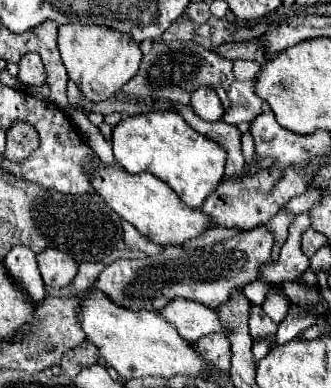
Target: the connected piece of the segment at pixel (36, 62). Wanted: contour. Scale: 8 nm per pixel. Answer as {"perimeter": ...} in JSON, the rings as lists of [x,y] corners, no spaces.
{"perimeter":[[[28,53],[28,55],[22,55],[20,57],[20,63],[18,63],[18,79],[24,83],[24,85],[42,85],[46,81],[44,77],[44,65],[42,65],[42,59],[40,55],[36,53]]]}

